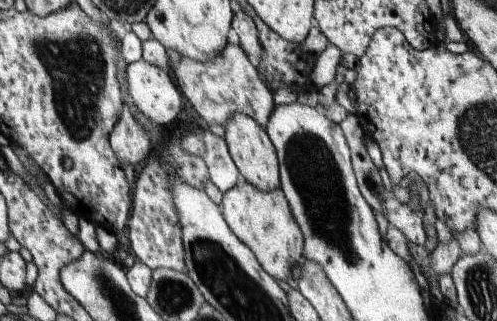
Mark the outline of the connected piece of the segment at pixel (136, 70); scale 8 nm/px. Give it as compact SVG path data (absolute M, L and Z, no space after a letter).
M143 58L127 67L128 94L138 110L159 127L176 120L182 108L182 94L166 69Z

